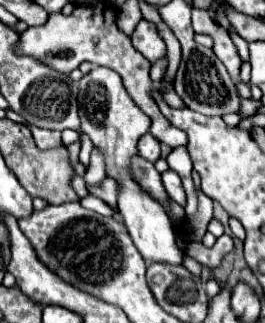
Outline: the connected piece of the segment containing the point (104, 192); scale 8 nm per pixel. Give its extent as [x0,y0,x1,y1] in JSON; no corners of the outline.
[88,178,120,220]

